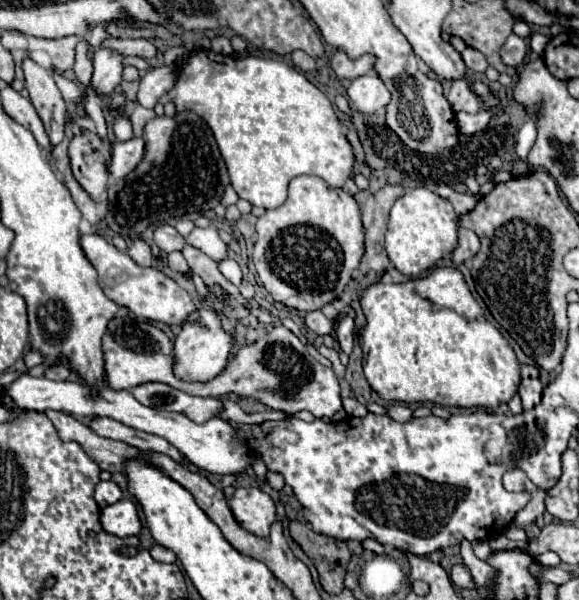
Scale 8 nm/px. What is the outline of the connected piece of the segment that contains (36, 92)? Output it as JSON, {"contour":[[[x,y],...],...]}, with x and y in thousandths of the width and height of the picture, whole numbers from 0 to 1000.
{"contour":[[[40,98],[40,122],[50,165],[78,208],[88,242],[98,242],[109,232],[116,205],[116,172],[109,168],[105,152],[95,142],[88,122],[64,108],[57,98]]]}

